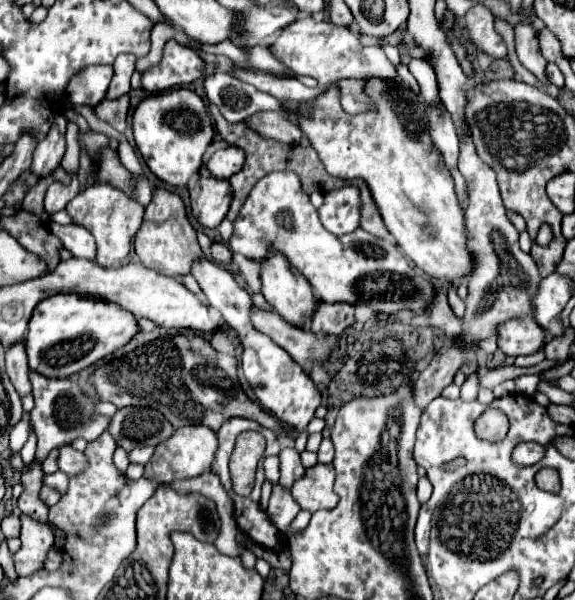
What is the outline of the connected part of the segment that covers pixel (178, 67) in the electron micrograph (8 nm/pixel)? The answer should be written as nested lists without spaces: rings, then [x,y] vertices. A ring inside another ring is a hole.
[[[170,39],[164,47],[162,63],[142,73],[142,85],[148,93],[162,93],[168,89],[188,87],[192,81],[202,77],[202,71],[202,57],[194,49]]]

